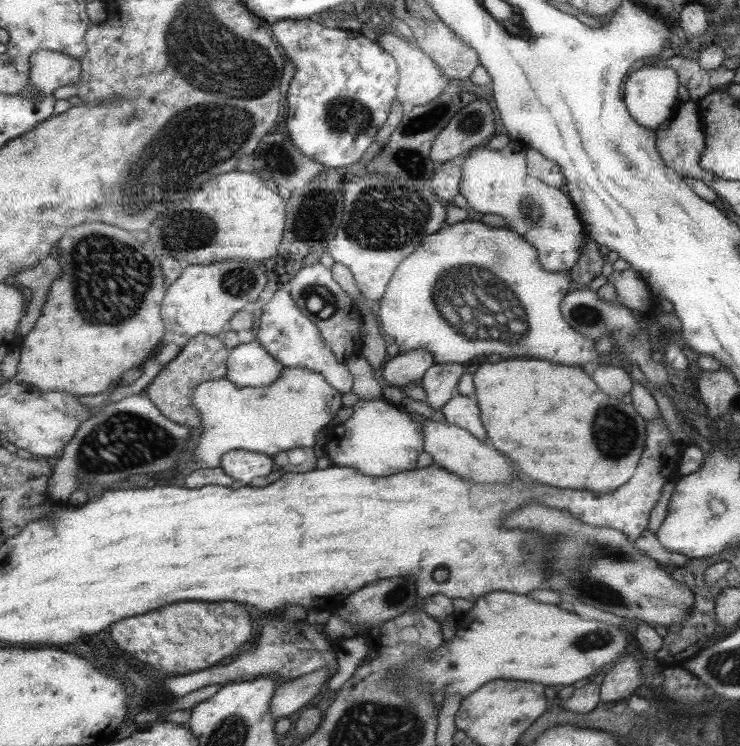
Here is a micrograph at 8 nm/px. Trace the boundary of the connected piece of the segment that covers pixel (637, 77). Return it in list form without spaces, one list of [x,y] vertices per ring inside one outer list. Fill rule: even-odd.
[[[643,65],[635,68],[630,73],[629,80],[625,81],[624,99],[625,104],[628,105],[629,112],[633,116],[633,120],[637,124],[641,124],[646,129],[658,128],[669,118],[673,119],[675,110],[677,110],[677,75],[672,68],[662,66]]]

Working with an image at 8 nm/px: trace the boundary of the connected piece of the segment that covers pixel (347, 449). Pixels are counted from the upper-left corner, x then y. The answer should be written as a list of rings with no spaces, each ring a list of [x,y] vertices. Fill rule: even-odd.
[[[383,398],[375,400],[358,400],[352,406],[353,414],[339,426],[331,428],[325,443],[325,454],[329,458],[329,466],[351,466],[367,476],[396,475],[405,470],[417,468],[416,460],[424,452],[423,432],[419,432],[417,424],[393,408],[391,402]]]

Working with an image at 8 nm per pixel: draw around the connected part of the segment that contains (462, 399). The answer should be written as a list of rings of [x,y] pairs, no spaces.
[[[457,394],[450,398],[440,408],[440,411],[447,424],[464,428],[467,432],[472,433],[477,440],[483,441],[487,438],[485,430],[481,426],[480,409],[475,398]]]

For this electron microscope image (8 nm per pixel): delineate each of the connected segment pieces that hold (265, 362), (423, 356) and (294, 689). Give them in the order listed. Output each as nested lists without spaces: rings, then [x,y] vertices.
[[[256,340],[239,343],[229,351],[224,379],[236,388],[268,388],[285,367]]]
[[[424,348],[399,352],[382,364],[381,378],[389,387],[408,385],[423,377],[425,370],[434,365],[432,360],[431,353]]]
[[[321,667],[309,674],[278,684],[275,694],[271,698],[270,711],[273,720],[277,720],[279,716],[288,717],[289,714],[297,712],[301,706],[307,704],[319,692],[319,688],[327,680],[328,670]]]

